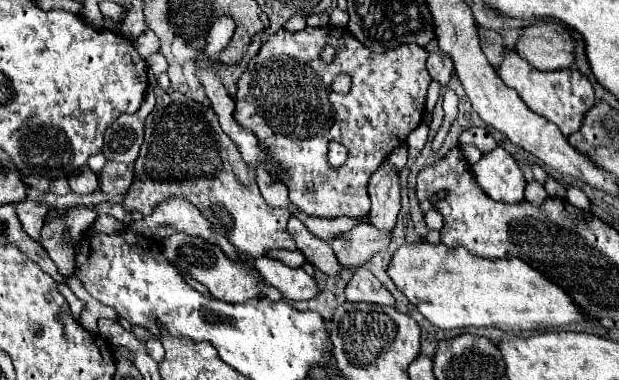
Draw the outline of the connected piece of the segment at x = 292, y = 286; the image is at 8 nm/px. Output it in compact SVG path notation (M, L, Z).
M262 256L254 260L256 270L270 286L276 286L286 300L310 300L318 296L320 288L312 276L308 276L302 268L290 268L280 260Z

